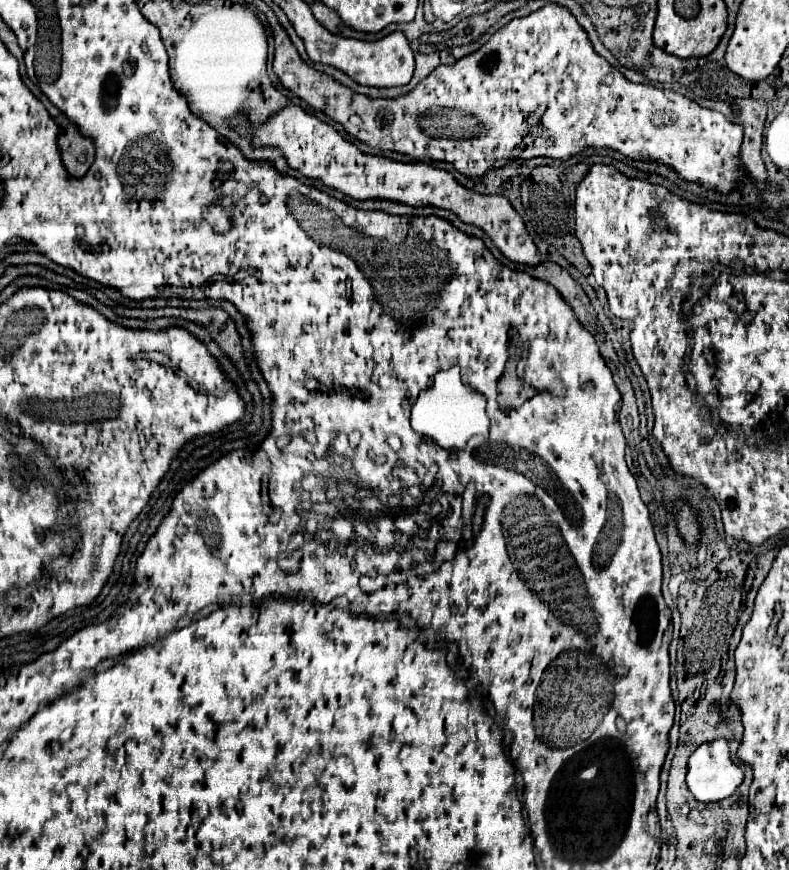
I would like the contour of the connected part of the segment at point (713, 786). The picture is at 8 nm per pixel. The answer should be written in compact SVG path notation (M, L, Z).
M725 738L701 744L689 758L689 768L687 768L687 786L691 794L701 800L701 802L719 802L723 798L729 798L737 786L743 782L745 770L737 766L729 754L729 744Z

